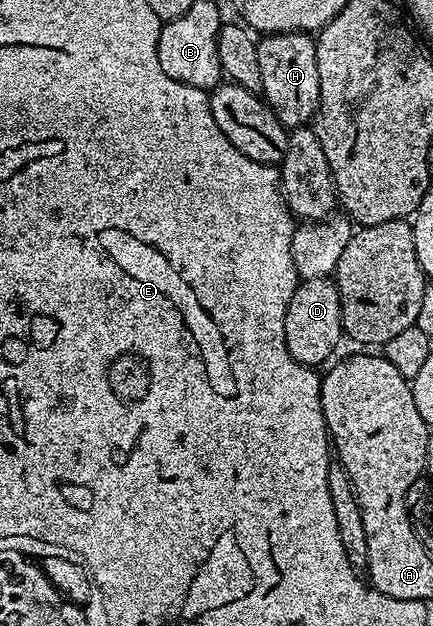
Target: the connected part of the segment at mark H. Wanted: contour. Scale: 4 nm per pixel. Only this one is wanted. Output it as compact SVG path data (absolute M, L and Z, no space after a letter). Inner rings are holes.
M304 32L265 35L259 42L261 97L287 128L313 123L320 100L320 72L316 62L315 39Z

